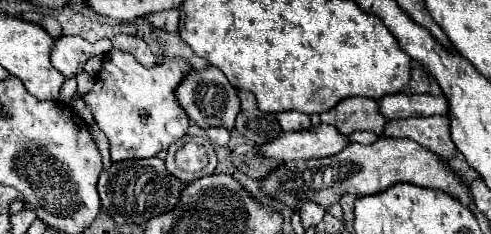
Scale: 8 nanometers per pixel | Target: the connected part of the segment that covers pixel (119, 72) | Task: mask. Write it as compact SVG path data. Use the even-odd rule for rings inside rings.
M112 49L104 55L104 65L96 75L96 83L82 99L110 141L112 163L154 157L186 135L190 119L176 103L174 89L190 69L192 67L184 59L166 59L162 65L148 69L124 51Z

